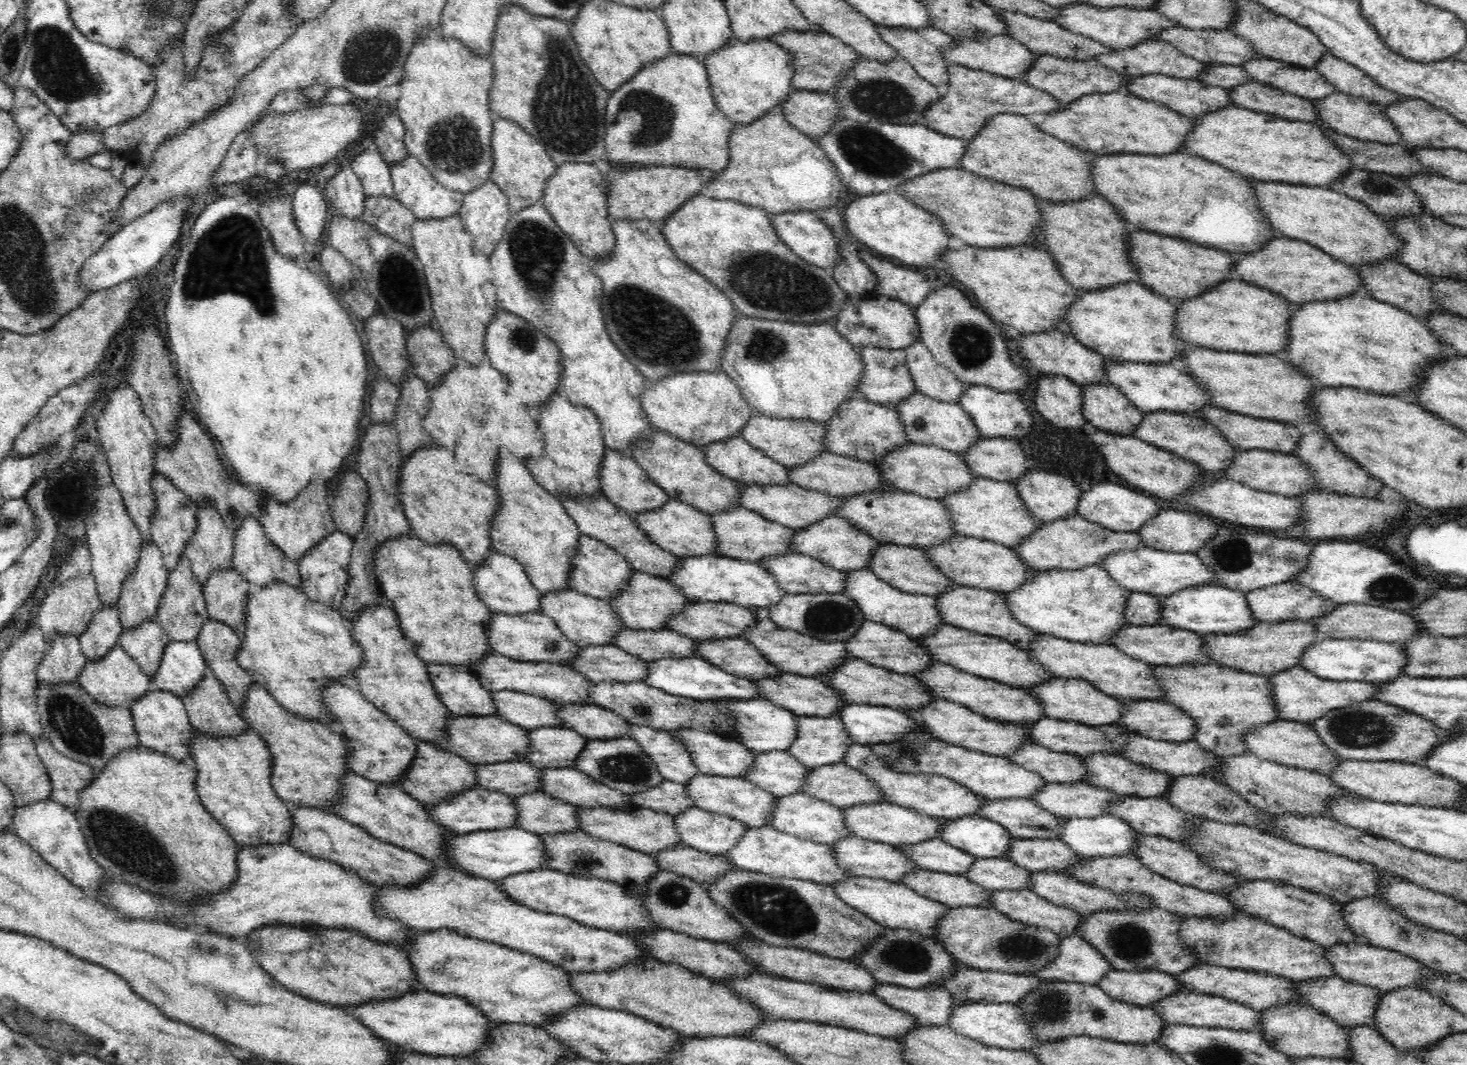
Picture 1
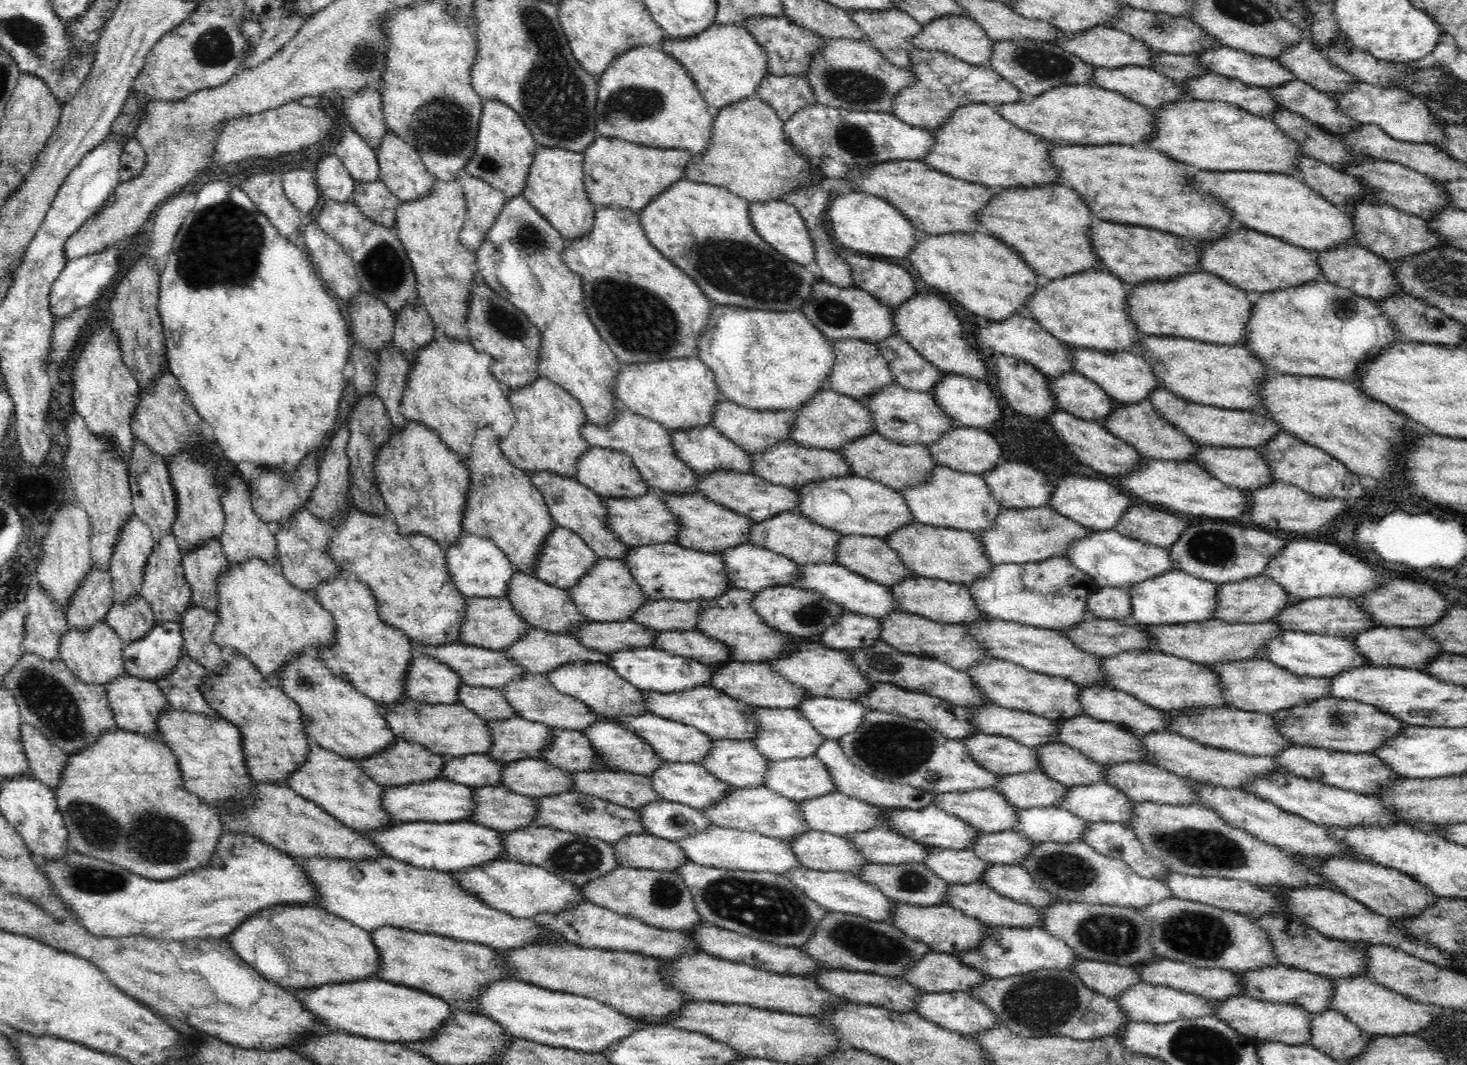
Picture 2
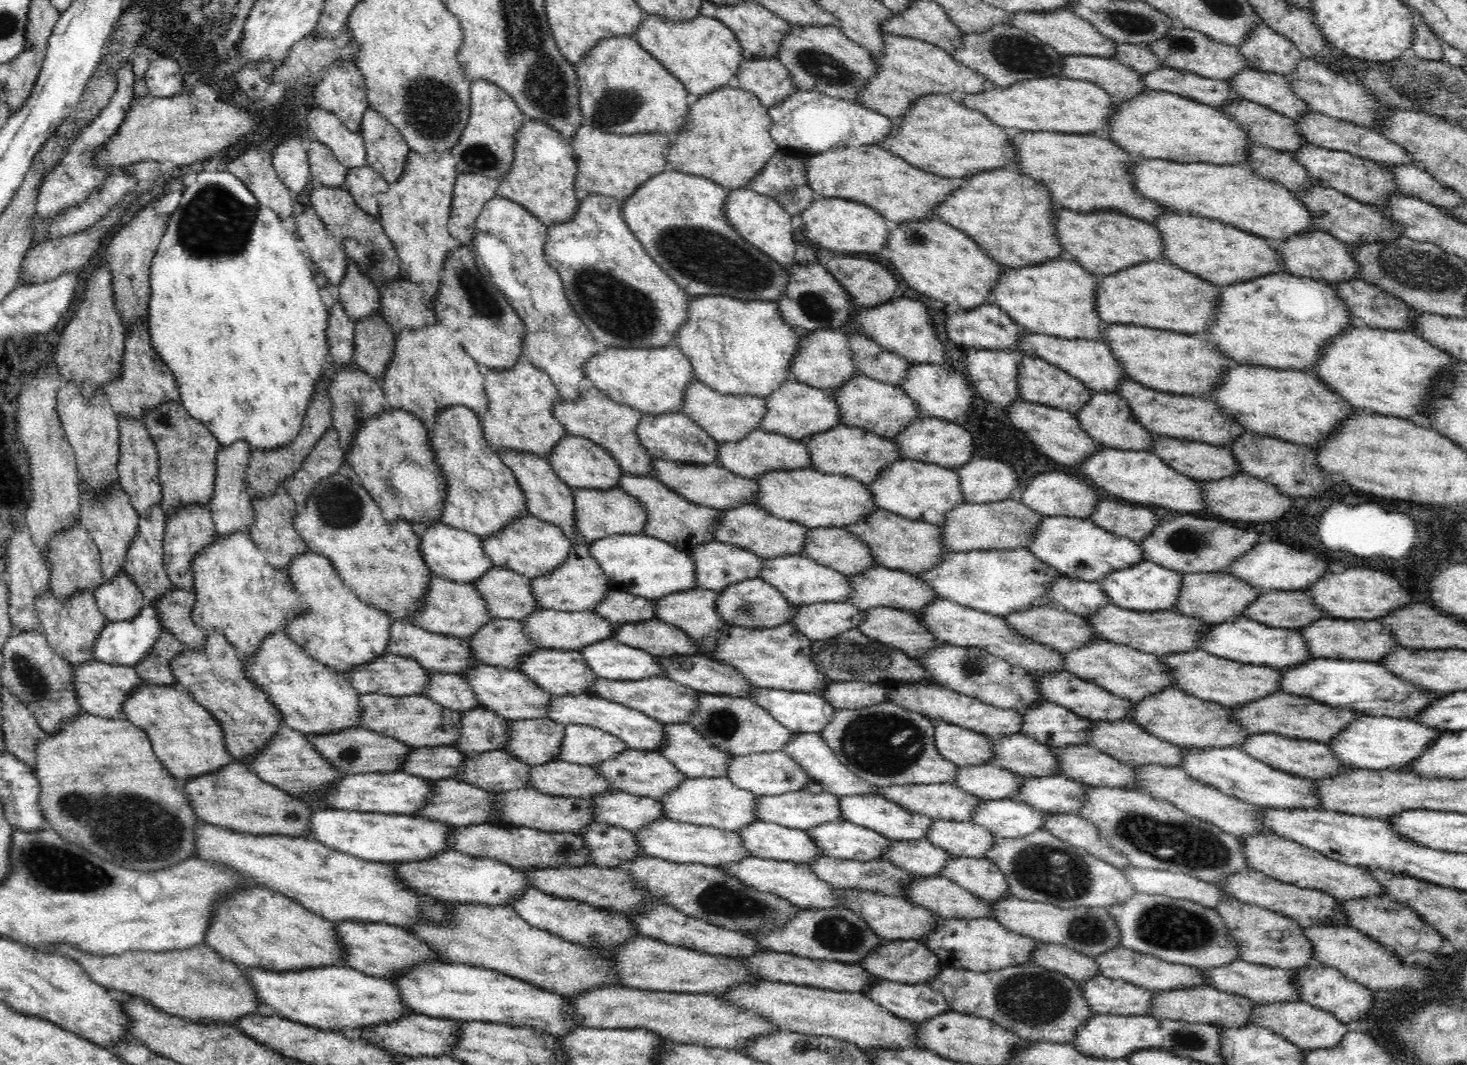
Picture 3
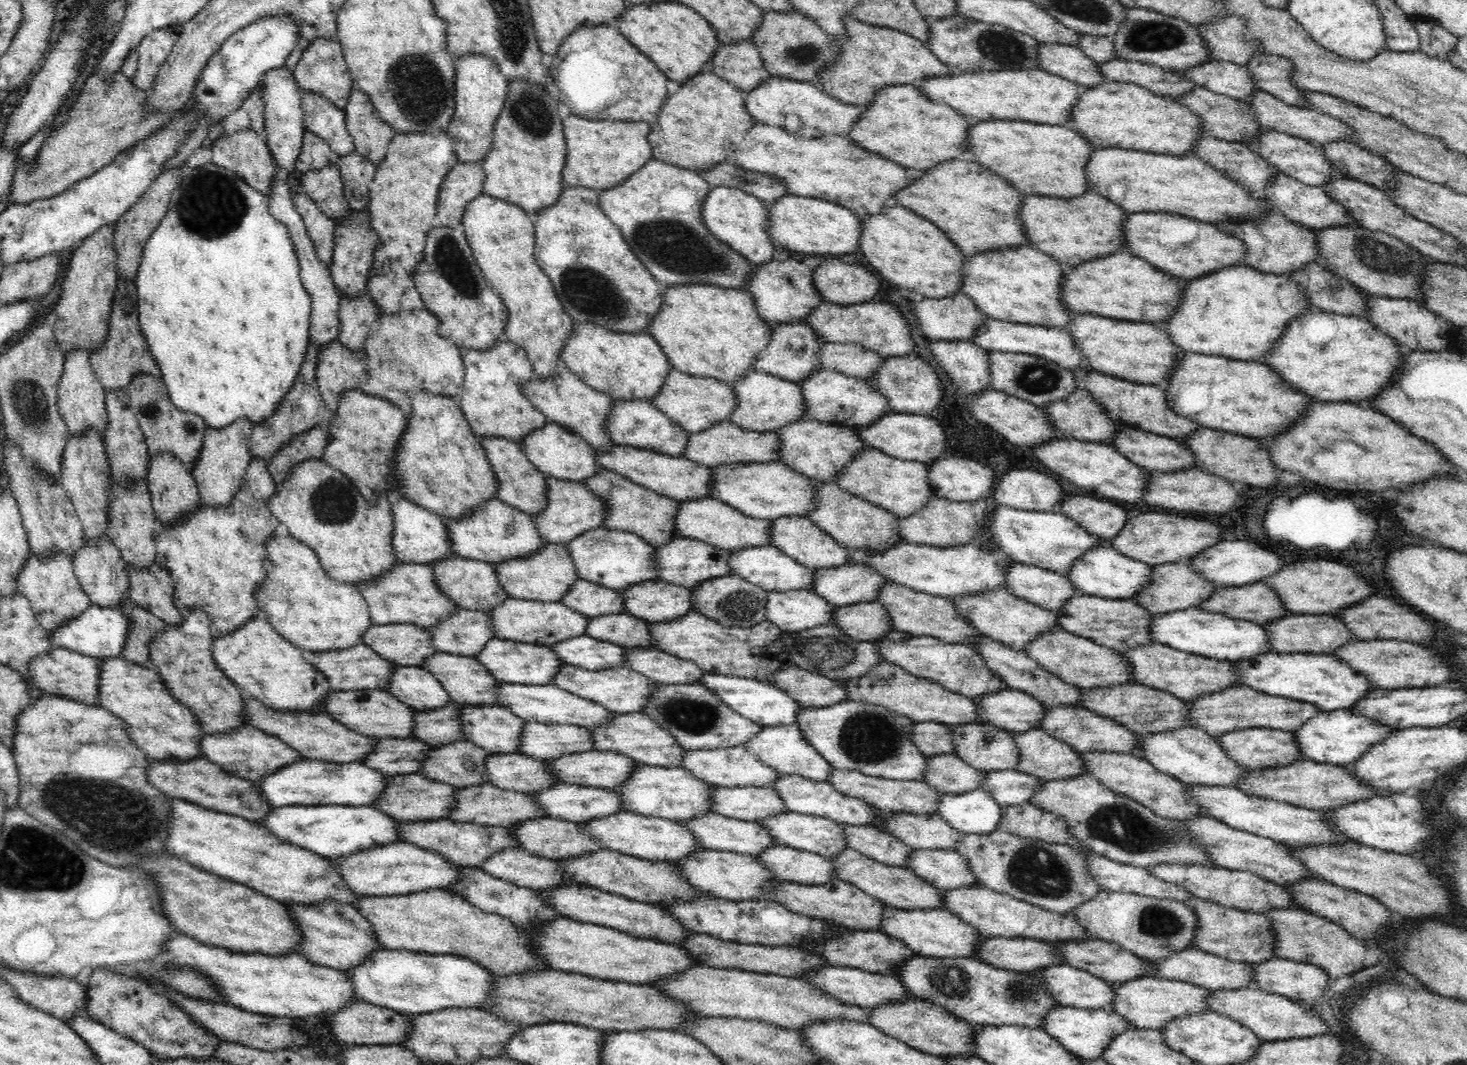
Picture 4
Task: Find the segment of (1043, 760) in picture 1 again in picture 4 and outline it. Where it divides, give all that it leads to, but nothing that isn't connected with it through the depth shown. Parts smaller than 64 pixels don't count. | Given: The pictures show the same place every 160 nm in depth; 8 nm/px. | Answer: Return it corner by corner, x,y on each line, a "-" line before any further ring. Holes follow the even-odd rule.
915,722
911,728
911,735
914,746
925,754
926,757
937,754
954,754
953,736
949,725
934,722

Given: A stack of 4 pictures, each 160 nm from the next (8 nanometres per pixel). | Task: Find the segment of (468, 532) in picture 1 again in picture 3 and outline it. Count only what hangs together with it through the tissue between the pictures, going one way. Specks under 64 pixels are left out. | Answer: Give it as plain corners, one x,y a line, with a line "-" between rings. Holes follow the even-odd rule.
388,408
363,421
356,430
352,448
345,452
344,464
369,492
383,517
389,523
398,519
409,523
442,521
446,477
435,461
426,426
411,413

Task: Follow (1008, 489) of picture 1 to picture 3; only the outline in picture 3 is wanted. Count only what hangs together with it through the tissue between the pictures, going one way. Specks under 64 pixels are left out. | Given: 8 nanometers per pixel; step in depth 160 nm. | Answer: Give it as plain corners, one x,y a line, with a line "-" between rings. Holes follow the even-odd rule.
912,459
889,462
878,478
867,484
867,489
880,509
930,525
939,525
950,510
966,504
960,477
954,469

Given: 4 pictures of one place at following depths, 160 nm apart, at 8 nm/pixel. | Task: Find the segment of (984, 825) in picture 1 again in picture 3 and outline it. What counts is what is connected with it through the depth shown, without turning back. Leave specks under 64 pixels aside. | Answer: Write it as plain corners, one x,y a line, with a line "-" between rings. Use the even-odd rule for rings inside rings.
882,795
841,796
839,797
839,807
844,821
865,826
889,838
890,841
918,841
924,839
931,822
934,820
934,818
925,814
912,814
909,810
904,810
898,803
890,802

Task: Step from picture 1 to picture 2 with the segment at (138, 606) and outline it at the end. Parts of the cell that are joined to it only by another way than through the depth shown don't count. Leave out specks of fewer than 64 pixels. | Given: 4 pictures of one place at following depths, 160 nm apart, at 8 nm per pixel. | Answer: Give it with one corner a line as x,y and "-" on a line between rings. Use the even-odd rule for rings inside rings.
136,514
120,529
109,566
116,602
132,595
142,597
144,569
154,543
150,527

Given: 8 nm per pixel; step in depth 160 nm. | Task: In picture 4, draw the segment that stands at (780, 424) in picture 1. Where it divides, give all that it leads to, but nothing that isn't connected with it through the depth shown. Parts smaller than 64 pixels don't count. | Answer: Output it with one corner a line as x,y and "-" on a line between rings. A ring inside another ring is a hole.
673,368
662,392
650,402
683,430
692,434
702,432
714,426
714,423
729,420
729,416
734,414
738,406
738,397
734,395
730,384
718,382
714,378
692,376

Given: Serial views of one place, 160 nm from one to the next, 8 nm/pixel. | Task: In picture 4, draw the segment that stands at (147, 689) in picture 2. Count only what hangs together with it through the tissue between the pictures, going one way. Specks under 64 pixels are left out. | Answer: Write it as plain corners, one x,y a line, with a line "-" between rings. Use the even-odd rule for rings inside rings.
54,647
41,655
35,656
29,664
29,680
40,690
48,694
60,695
89,705
98,705
99,659
75,653
73,650

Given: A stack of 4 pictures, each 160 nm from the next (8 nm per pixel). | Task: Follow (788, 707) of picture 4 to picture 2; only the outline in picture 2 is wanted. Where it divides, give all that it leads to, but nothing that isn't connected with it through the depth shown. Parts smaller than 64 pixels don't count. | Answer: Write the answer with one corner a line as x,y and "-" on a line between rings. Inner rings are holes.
810,696
802,699
794,709
825,738
839,739
857,729
871,708
852,699

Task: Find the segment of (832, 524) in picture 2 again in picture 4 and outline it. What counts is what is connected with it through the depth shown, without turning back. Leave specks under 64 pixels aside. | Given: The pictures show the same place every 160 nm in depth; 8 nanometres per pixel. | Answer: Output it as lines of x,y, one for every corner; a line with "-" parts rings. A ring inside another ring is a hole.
778,461
734,463
711,467
711,497
740,513
758,519
776,520
786,516
807,517
816,510
814,480

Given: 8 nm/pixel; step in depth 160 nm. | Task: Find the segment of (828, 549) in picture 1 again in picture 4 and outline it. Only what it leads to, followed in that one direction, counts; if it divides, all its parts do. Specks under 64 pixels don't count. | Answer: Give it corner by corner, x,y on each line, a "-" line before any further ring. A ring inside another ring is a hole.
712,497
686,499
681,503
676,514
675,526
680,537
696,538
706,544
730,551
771,544
771,520
748,517

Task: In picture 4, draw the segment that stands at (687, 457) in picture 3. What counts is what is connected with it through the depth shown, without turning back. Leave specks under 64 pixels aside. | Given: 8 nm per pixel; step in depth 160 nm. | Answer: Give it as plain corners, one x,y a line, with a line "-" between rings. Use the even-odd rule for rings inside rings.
647,400
614,402
607,421
608,435
616,445
632,446
670,456
683,456
686,453
686,446
688,446
688,438
692,436

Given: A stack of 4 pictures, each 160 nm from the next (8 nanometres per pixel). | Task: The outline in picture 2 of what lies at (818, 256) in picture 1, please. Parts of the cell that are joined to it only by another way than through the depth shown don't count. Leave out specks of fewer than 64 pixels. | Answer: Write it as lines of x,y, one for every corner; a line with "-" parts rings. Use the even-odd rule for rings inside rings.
782,200
749,202
749,215
751,223
757,233
780,254
786,258
805,265
815,261
815,248
805,227
804,219
795,206

